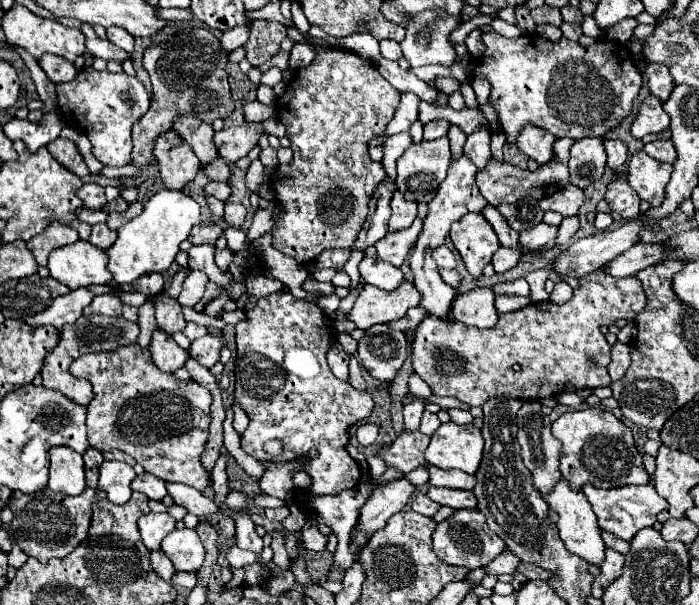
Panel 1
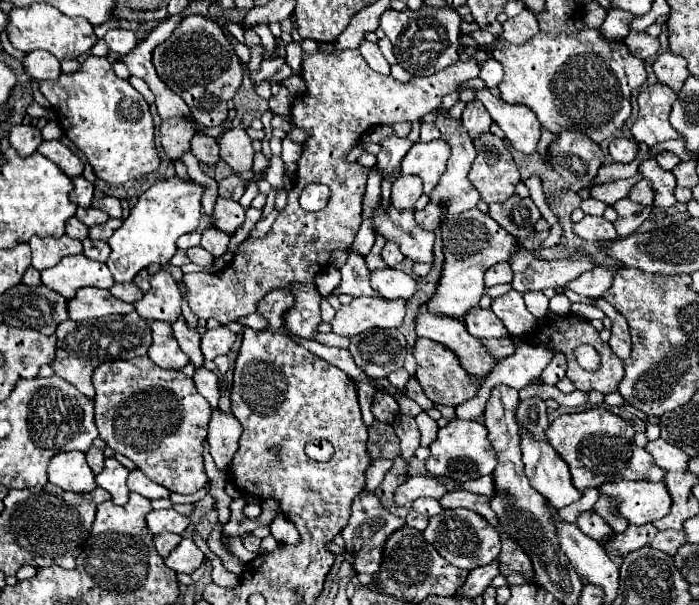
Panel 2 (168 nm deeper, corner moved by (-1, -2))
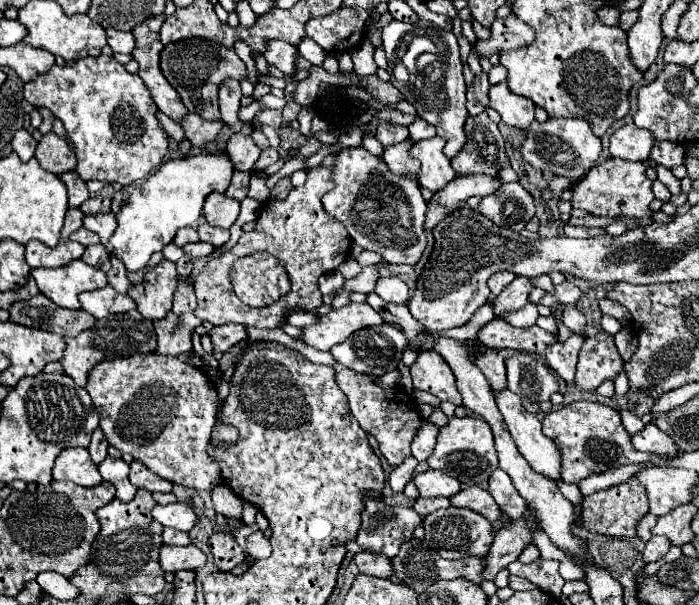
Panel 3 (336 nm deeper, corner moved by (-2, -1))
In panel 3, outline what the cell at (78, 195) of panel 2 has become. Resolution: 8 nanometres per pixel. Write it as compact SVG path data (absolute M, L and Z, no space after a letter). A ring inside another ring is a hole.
M64 172L60 176L60 180L66 184L68 188L68 204L74 208L80 208L84 200L90 198L90 192L86 188L86 182L80 180L80 176L76 176L74 172Z

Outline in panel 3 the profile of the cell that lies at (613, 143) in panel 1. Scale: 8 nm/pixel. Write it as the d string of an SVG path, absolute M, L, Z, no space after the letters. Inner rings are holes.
M626 124L610 136L610 154L614 158L642 162L650 156L652 146L654 146L654 138L650 136L650 132L636 128L634 124Z

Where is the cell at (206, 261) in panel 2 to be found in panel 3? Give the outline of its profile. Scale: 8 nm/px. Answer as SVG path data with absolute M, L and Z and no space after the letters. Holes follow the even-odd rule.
M194 242L194 244L186 244L182 250L184 250L188 256L192 256L192 258L202 258L202 256L212 254L212 252L214 252L214 246L206 244L206 242Z

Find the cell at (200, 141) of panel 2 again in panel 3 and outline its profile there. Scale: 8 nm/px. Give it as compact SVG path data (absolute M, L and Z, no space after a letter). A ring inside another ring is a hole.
M188 114L188 116L182 120L182 128L184 128L184 132L186 132L186 138L188 138L190 144L196 146L196 148L204 148L206 144L214 142L222 126L224 126L222 120L210 122L210 120L200 118L198 114Z

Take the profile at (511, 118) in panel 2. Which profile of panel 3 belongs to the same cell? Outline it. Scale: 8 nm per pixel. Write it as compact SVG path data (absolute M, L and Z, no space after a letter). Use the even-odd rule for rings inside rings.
M500 82L496 86L490 86L490 108L494 108L500 116L502 116L502 122L508 124L508 126L514 126L522 132L526 132L530 128L530 124L534 122L534 102L528 100L528 98L522 98L522 96L516 96L516 94L510 94L508 92L508 86L506 82Z

